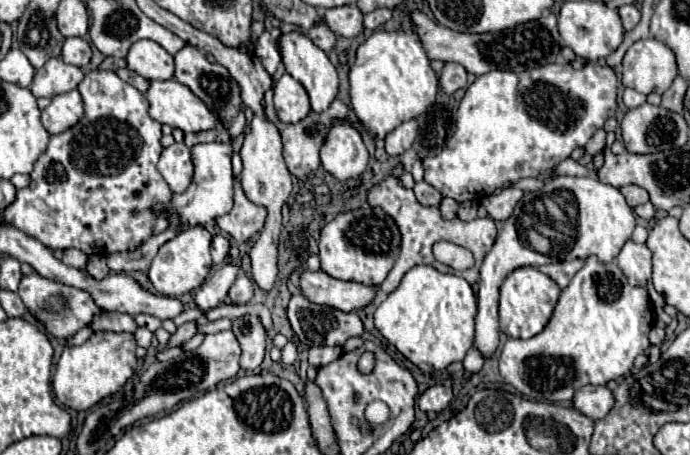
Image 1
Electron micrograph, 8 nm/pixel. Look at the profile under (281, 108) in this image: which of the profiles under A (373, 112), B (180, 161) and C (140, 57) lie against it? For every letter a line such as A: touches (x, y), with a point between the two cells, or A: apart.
A: apart
B: apart
C: apart

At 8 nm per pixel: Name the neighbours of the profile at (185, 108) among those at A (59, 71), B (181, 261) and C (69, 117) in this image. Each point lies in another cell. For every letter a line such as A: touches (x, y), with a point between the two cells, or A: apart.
A: apart
B: apart
C: apart

